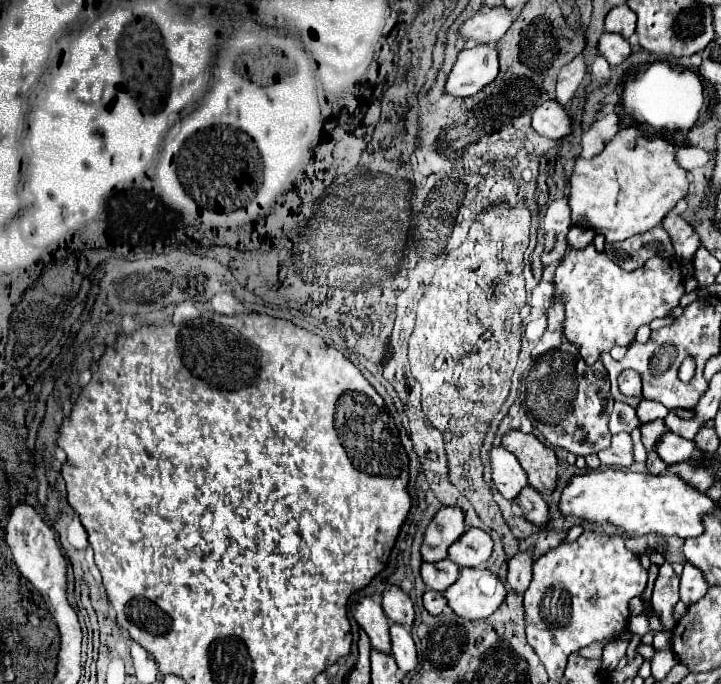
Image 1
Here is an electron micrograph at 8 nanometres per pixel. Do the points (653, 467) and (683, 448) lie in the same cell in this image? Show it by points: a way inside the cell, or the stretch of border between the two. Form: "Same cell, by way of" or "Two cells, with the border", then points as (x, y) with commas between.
Two cells, with the border (655, 450), (659, 454), (659, 457), (661, 457), (661, 459), (669, 467)

